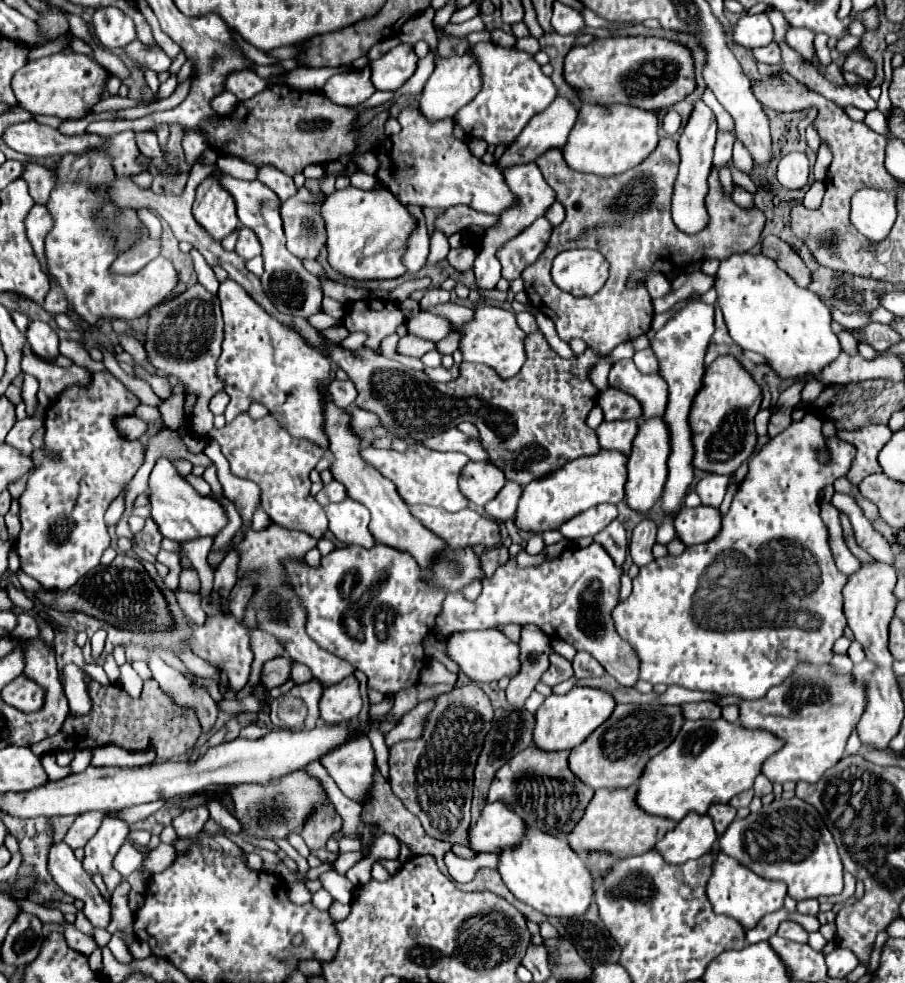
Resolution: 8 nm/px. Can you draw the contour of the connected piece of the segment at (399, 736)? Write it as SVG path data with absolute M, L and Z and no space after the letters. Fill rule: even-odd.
M427 700L427 702L419 704L419 706L415 706L411 712L407 712L407 714L401 718L401 722L399 722L393 730L389 730L389 732L385 734L385 744L387 744L387 746L393 746L393 744L397 744L399 740L417 738L417 736L421 734L421 730L423 730L425 716L429 714L431 708L433 708L433 700Z

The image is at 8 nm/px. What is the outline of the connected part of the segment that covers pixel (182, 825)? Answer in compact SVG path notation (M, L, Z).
M201 808L201 810L187 810L185 814L179 814L173 820L173 826L177 830L179 836L193 836L199 832L199 828L205 826L205 822L209 820L209 810Z

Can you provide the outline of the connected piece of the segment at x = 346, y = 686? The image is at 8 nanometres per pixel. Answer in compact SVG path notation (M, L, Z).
M347 676L337 684L331 684L319 702L321 720L327 724L343 722L347 718L355 718L363 708L359 680L355 676Z

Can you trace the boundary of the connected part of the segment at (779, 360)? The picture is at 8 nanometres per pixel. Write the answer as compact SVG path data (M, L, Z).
M751 252L731 254L729 258L721 260L721 266L715 276L715 290L717 304L729 328L729 336L741 348L765 356L769 360L769 366L781 378L817 376L827 364L831 364L841 354L839 340L831 330L831 312L827 310L827 306L811 290L797 288L793 278L785 274L771 258Z

